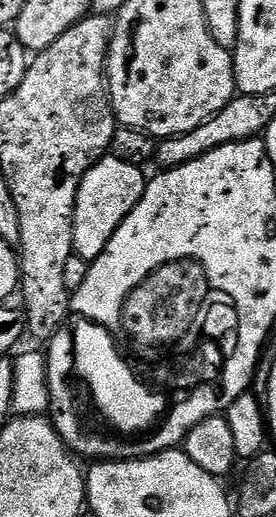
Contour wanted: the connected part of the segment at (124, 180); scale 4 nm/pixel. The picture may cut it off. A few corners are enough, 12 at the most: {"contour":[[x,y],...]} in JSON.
{"contour":[[112,156],[75,201],[74,253],[88,264],[143,199],[148,175]]}

